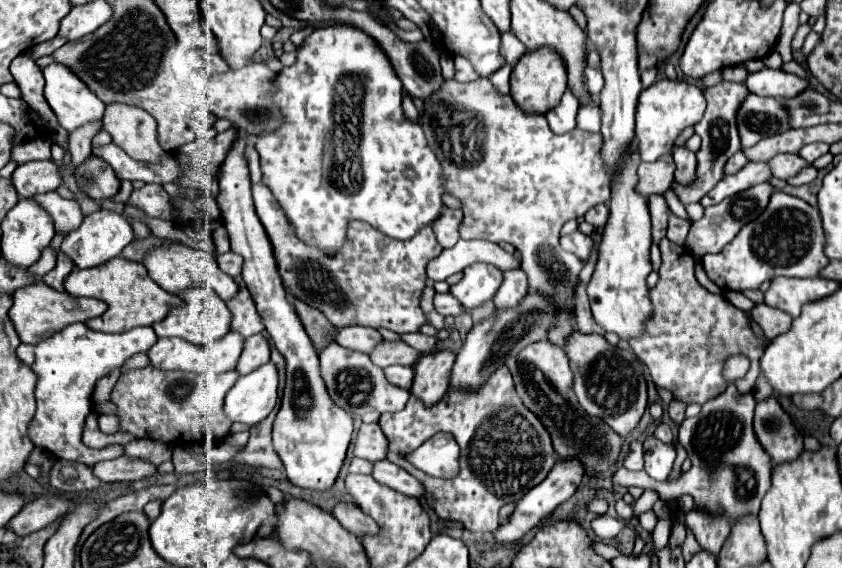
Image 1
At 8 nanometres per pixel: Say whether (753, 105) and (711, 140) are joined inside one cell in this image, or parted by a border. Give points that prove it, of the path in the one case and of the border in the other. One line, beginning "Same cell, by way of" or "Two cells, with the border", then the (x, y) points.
Two cells, with the border (742, 149), (738, 129), (735, 123), (735, 111), (743, 102), (743, 97), (746, 97), (749, 93)

